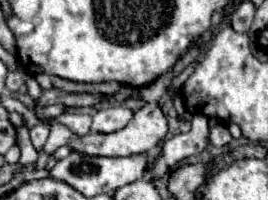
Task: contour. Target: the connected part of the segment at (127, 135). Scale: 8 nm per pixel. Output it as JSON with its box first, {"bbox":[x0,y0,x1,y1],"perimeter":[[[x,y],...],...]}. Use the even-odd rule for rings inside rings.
{"bbox":[44,72,172,156],"perimeter":[[[172,72],[160,76],[156,82],[140,88],[139,92],[141,96],[144,96],[146,104],[134,112],[134,118],[118,132],[112,132],[112,134],[100,134],[100,132],[90,132],[86,136],[78,136],[74,132],[70,132],[66,126],[62,124],[52,124],[50,126],[50,136],[44,144],[44,152],[46,154],[52,154],[56,148],[60,146],[70,146],[74,152],[82,154],[82,156],[132,156],[132,154],[142,154],[142,152],[154,152],[158,142],[162,142],[168,134],[168,122],[166,122],[166,116],[162,114],[162,110],[158,108],[158,98],[166,92],[168,84],[172,80]]]}

